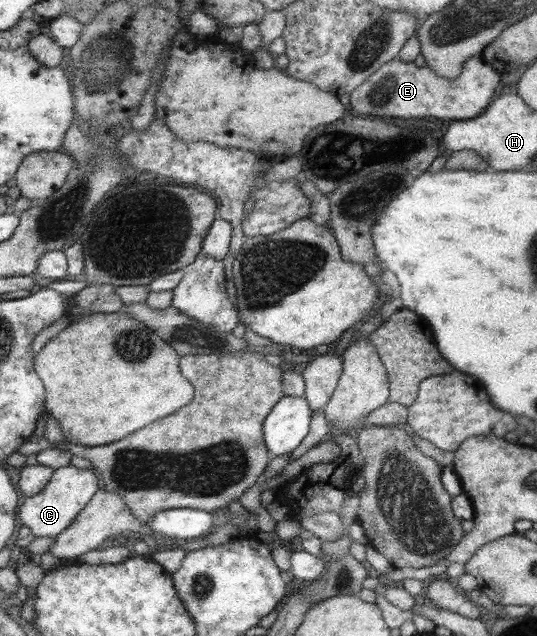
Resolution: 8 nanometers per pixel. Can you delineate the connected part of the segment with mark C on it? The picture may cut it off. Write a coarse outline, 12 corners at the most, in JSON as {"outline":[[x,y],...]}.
{"outline":[[61,468],[20,508],[21,525],[58,538],[102,488],[96,470]]}

